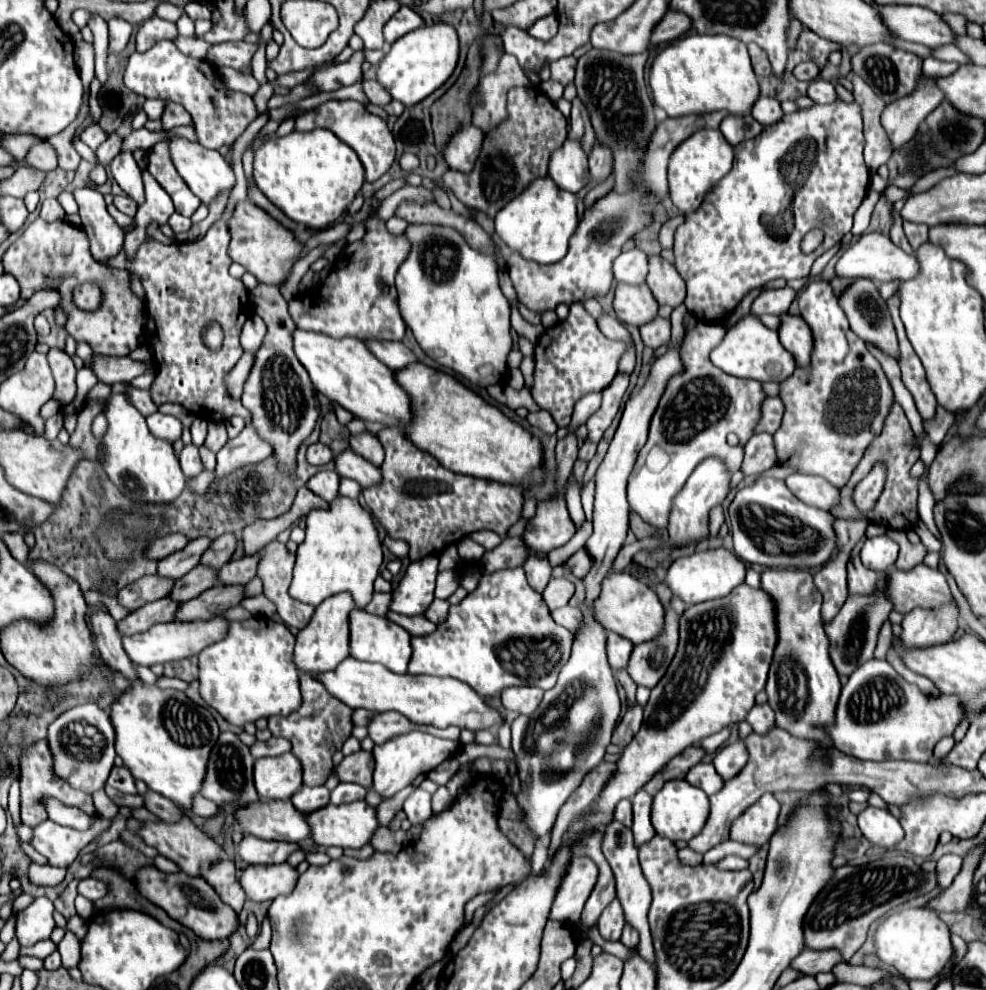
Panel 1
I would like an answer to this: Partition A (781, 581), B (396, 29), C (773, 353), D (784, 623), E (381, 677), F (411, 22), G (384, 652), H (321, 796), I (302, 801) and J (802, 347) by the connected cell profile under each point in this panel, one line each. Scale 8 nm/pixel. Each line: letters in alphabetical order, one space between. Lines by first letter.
A D
B F
C
E
G
H I
J

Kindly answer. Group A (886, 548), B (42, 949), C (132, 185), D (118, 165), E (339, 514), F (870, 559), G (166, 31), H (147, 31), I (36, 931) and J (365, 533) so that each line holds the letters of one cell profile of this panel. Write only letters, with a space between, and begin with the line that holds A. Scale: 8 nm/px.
A F
B
C D
E J
G H
I

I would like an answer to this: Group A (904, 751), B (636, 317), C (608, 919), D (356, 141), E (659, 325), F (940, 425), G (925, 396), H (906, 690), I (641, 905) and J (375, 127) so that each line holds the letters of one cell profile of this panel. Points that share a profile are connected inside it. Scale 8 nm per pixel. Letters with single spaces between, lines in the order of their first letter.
A H
B
C
D J
E
F
G
I

